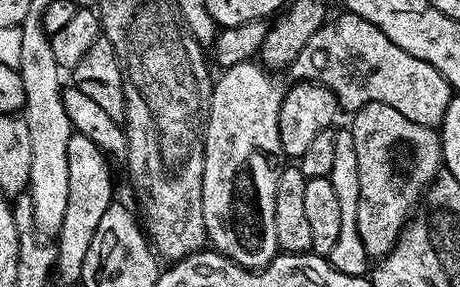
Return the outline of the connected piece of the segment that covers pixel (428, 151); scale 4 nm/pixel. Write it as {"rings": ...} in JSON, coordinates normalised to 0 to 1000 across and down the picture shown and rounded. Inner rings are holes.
{"rings":[[[828,355],[778,376],[761,418],[759,456],[776,516],[776,620],[785,634],[776,815],[785,815],[800,895],[830,899],[859,861],[889,756],[959,596],[959,474],[946,446],[898,425]]]}

